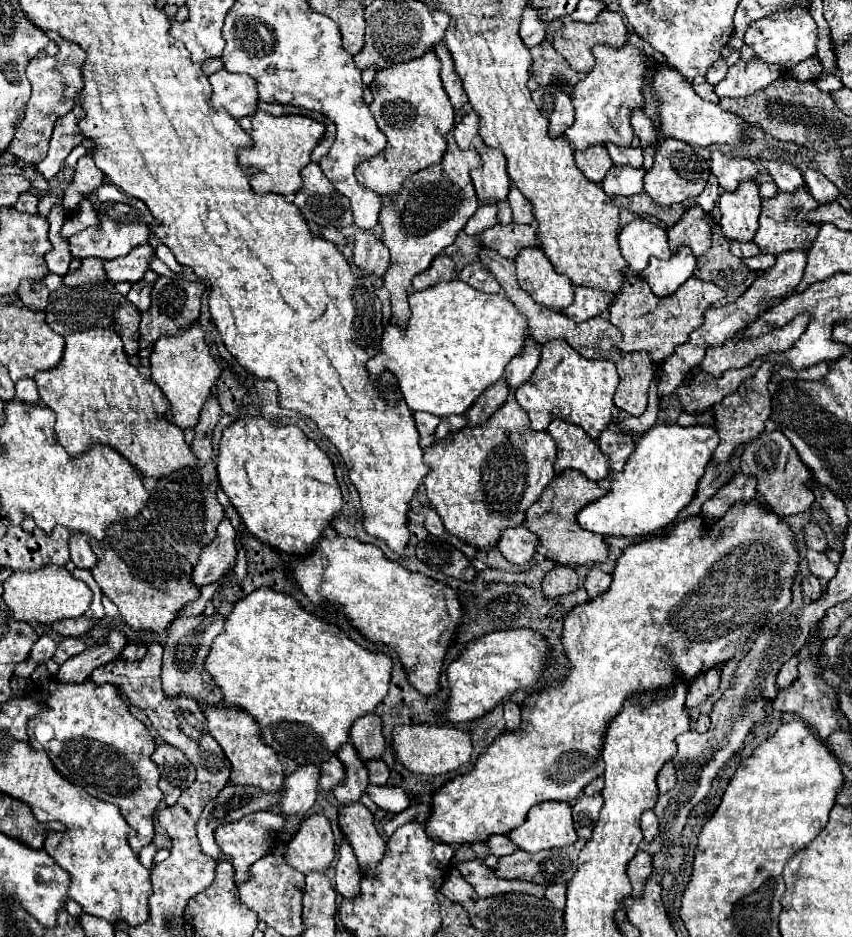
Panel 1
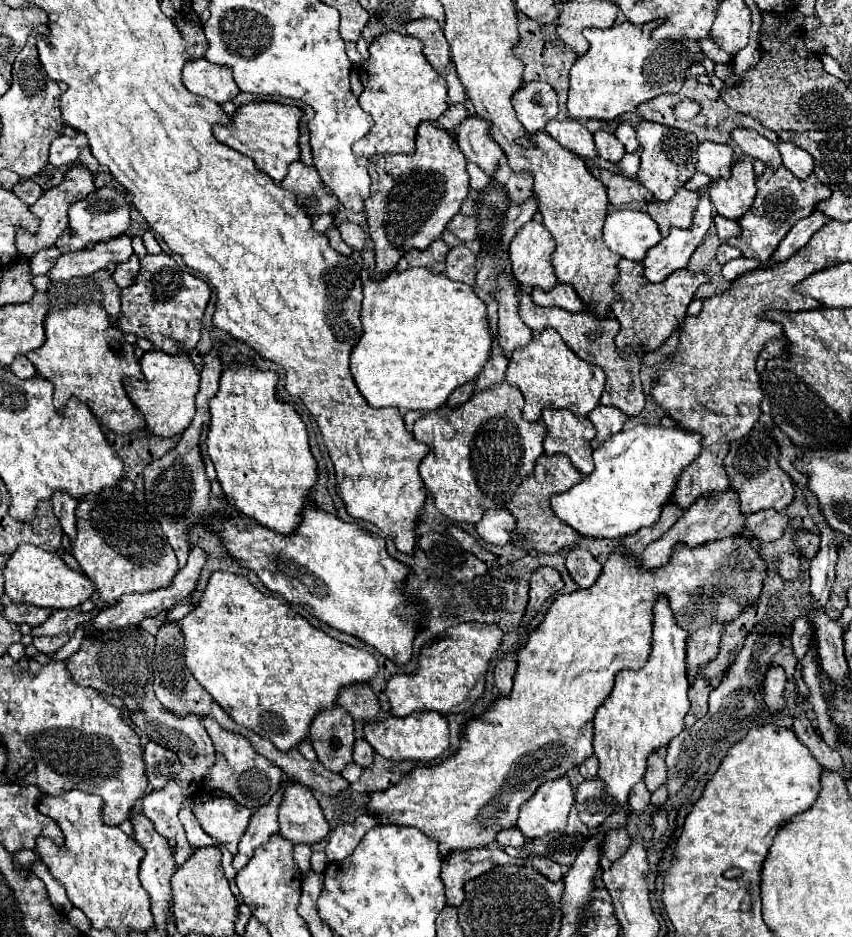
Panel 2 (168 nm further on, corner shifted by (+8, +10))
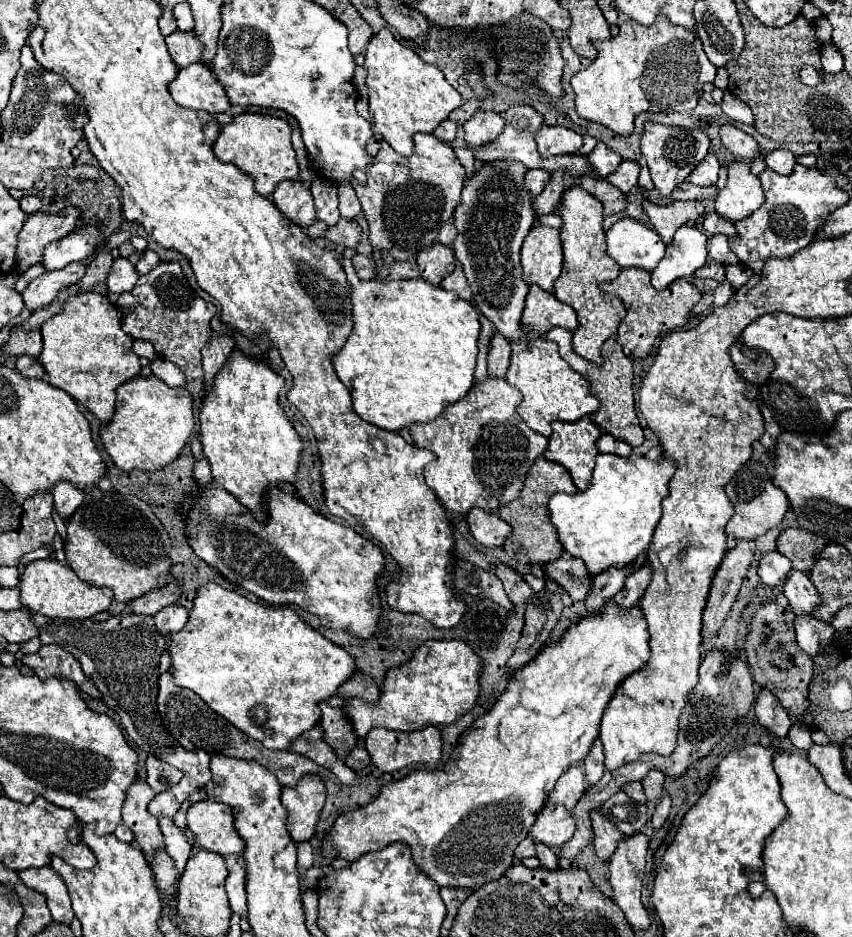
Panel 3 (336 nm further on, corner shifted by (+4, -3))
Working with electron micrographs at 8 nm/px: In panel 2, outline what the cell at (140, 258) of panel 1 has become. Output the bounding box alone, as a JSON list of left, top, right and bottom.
[47,234,133,282]

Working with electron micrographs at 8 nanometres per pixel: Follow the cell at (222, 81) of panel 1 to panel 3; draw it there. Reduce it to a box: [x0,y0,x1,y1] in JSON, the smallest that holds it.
[169,63,229,115]

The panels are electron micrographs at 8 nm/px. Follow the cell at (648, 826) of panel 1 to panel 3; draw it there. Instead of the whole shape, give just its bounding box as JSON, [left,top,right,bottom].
[623,781,645,803]

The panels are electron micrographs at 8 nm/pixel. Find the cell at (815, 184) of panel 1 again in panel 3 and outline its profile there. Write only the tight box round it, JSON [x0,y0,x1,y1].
[765,149,795,175]

